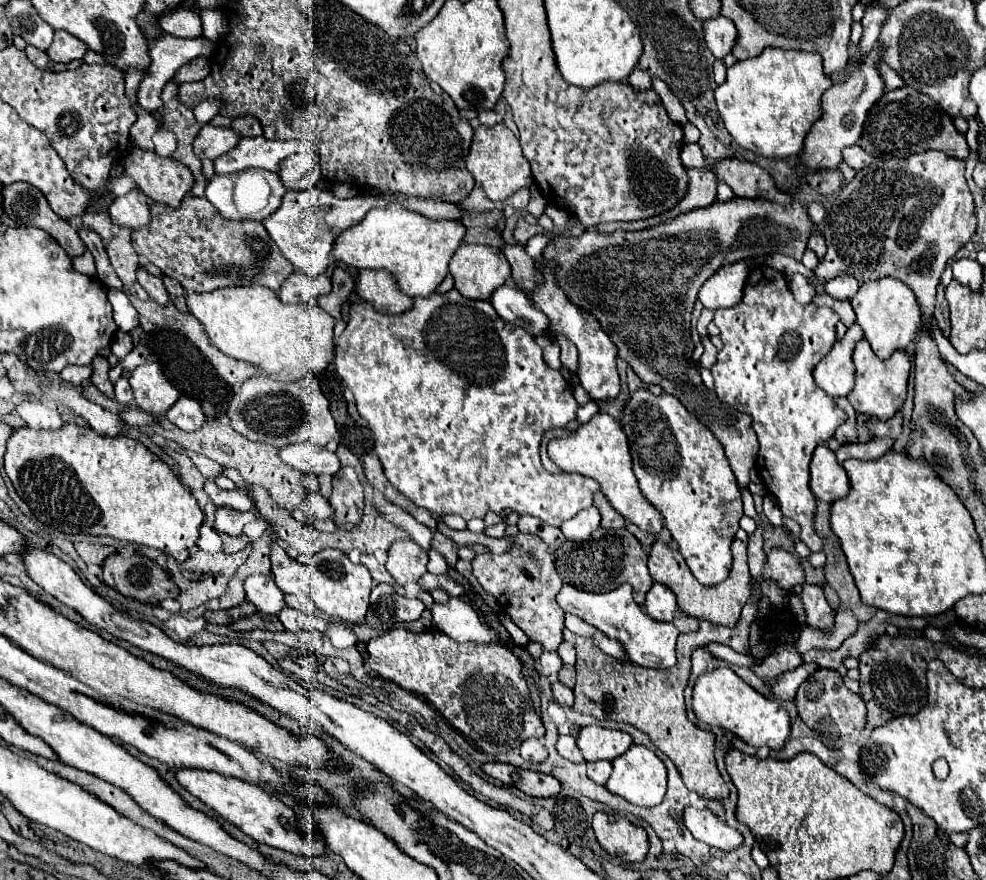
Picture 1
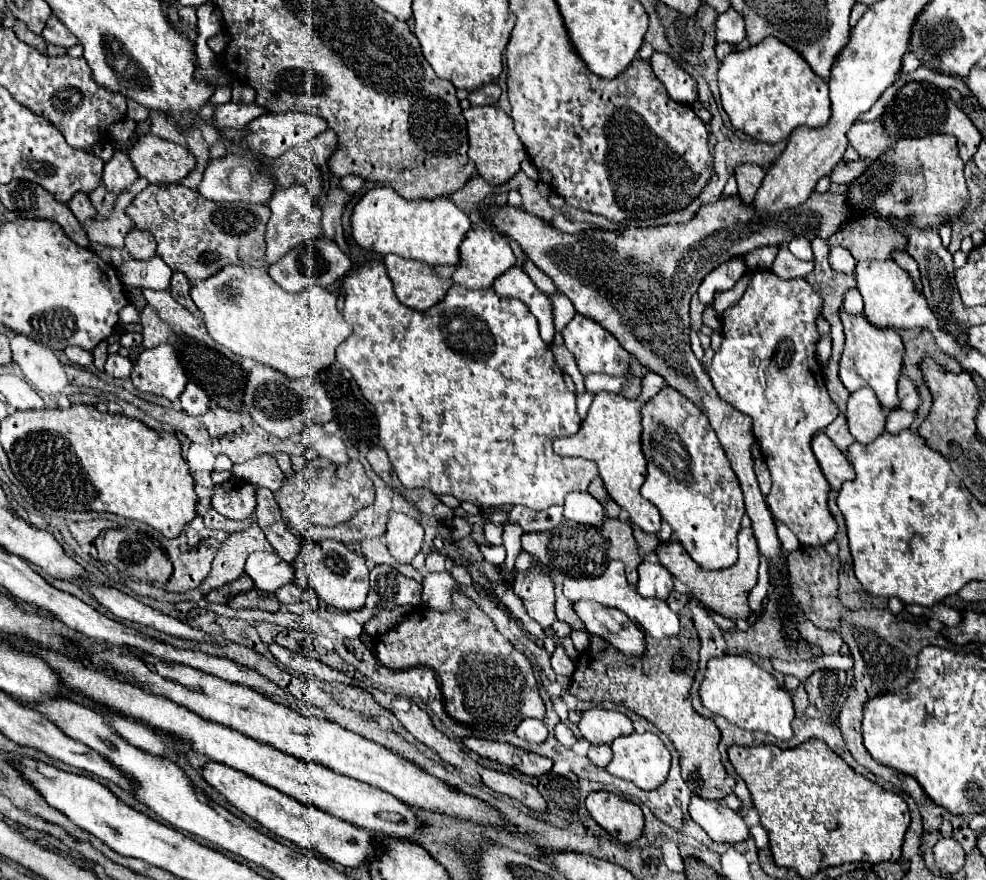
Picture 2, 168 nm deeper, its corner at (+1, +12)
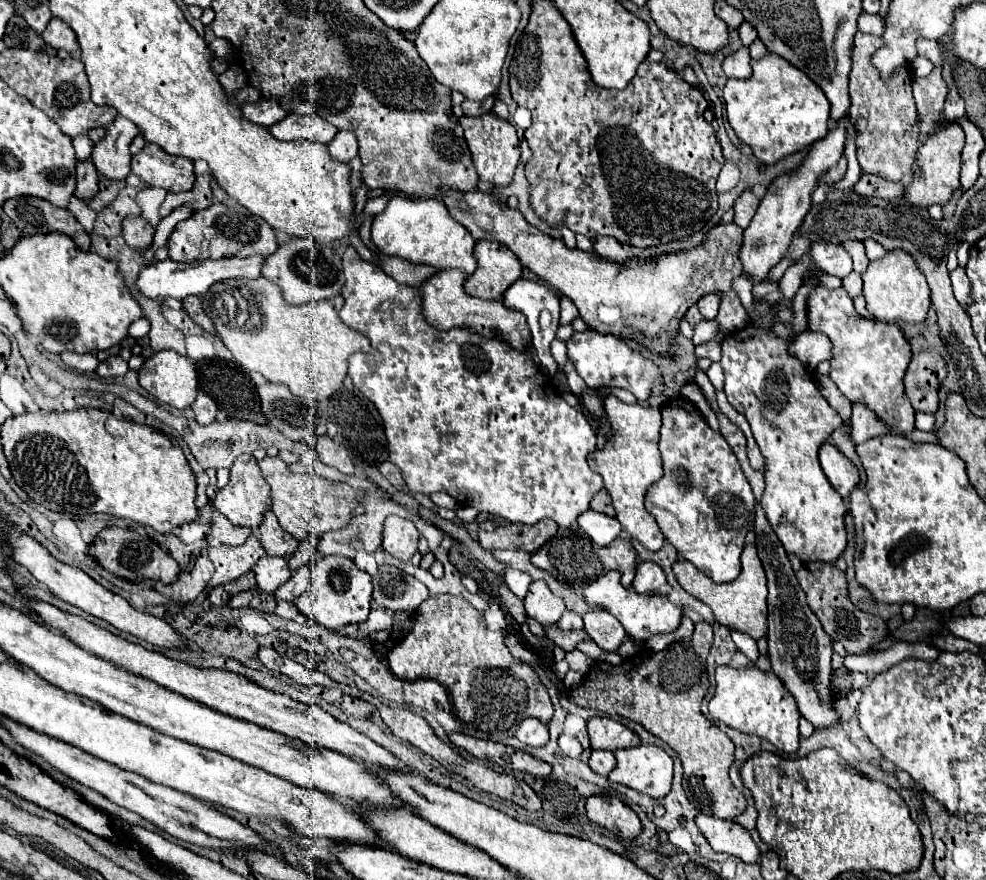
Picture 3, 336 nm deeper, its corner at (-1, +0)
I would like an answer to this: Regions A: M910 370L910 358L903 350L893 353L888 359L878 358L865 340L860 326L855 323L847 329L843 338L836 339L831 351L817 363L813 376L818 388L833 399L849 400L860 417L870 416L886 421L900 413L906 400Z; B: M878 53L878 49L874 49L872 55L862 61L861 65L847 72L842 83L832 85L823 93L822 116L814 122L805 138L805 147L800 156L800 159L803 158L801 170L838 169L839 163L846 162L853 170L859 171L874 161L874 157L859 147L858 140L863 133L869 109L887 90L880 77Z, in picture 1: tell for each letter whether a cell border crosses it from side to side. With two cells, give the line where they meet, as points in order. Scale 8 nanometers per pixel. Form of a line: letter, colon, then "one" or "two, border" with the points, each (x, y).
A: two, border (863, 336), (852, 352), (855, 382), (845, 398)
B: two, border (857, 143), (848, 145), (841, 152), (842, 161)

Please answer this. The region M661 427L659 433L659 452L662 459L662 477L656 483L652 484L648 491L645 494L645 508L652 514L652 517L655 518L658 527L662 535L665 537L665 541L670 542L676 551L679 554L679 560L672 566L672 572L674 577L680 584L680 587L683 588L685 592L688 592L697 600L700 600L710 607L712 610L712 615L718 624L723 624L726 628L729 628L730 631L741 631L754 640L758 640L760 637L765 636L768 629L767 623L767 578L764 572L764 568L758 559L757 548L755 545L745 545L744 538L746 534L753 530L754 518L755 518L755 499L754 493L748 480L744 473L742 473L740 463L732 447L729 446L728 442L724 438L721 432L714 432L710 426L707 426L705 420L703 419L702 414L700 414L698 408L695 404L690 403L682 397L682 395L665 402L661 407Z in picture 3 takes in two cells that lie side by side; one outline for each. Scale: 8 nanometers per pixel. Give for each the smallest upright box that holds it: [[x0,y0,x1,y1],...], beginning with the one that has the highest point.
[[645,395,757,584],[672,545,767,640]]

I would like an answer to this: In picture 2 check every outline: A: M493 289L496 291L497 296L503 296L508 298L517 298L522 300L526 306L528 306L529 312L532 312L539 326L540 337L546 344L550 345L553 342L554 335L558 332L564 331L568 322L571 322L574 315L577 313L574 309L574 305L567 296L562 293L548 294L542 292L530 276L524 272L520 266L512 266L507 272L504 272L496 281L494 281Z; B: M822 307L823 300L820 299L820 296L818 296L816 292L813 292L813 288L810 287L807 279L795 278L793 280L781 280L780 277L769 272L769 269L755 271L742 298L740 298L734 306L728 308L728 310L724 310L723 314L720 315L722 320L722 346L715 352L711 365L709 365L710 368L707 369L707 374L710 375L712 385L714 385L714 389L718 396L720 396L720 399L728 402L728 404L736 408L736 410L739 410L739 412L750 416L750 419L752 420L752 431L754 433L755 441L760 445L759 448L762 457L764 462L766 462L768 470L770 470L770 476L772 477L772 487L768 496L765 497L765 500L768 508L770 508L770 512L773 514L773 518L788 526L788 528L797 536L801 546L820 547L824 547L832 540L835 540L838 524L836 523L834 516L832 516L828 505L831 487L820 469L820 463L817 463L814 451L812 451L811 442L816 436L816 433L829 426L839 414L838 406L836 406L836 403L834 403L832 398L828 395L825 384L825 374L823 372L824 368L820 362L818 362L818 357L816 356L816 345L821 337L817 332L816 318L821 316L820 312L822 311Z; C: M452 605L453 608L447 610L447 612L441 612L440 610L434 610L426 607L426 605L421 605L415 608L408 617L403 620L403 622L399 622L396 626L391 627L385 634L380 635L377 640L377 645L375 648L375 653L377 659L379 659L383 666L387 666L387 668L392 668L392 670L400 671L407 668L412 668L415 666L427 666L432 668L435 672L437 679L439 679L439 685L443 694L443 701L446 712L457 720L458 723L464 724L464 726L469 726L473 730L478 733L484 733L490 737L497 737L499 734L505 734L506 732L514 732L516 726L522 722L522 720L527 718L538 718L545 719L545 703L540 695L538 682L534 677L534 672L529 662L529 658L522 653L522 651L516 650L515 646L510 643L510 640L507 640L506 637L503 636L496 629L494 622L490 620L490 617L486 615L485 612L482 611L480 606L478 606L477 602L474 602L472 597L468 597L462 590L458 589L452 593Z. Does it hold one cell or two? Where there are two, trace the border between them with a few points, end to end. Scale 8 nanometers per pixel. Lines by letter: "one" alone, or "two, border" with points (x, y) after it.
A: two, border (551, 296), (552, 327), (557, 332)
B: one
C: one

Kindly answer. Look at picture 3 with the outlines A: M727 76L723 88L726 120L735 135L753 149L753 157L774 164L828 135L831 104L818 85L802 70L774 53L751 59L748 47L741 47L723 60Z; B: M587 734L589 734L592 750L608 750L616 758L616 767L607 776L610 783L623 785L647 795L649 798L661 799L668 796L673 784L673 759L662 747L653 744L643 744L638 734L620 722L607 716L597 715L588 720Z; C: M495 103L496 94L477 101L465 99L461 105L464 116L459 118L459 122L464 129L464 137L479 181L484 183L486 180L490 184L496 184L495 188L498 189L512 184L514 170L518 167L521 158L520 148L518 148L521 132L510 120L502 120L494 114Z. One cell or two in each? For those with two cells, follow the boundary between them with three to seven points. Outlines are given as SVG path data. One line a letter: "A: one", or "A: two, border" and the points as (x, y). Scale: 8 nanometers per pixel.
A: two, border (751, 59), (749, 76), (744, 78), (730, 77), (727, 79)
B: two, border (640, 743), (631, 747), (617, 749), (613, 753)
C: two, border (492, 111), (487, 111), (477, 116), (464, 115)

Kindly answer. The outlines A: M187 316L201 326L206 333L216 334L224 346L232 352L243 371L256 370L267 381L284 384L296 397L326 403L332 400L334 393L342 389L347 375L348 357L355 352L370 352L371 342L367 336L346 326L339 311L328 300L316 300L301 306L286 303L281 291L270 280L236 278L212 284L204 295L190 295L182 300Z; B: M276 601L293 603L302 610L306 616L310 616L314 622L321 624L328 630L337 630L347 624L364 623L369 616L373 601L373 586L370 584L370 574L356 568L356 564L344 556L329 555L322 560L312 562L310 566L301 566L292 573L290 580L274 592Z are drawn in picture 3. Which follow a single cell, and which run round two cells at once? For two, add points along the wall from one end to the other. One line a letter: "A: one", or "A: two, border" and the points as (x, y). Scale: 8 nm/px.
A: two, border (201, 297), (203, 312), (212, 322), (216, 333)
B: two, border (310, 566), (309, 586), (293, 603)

